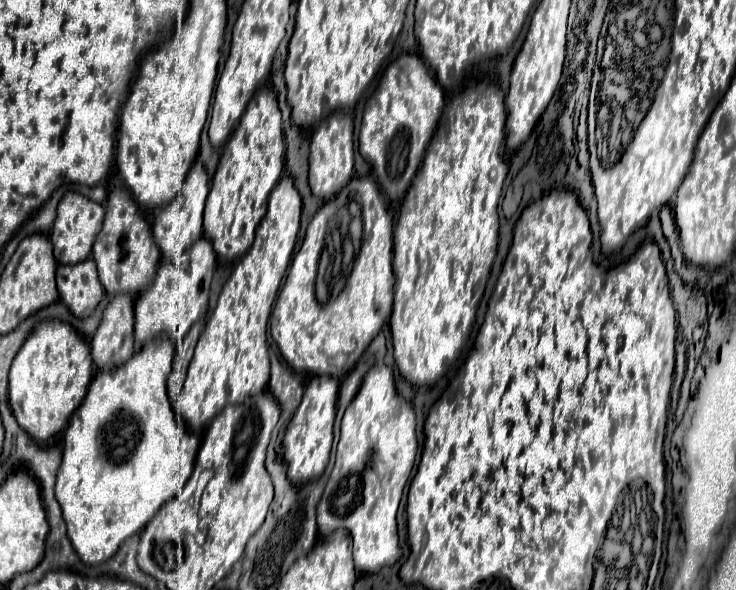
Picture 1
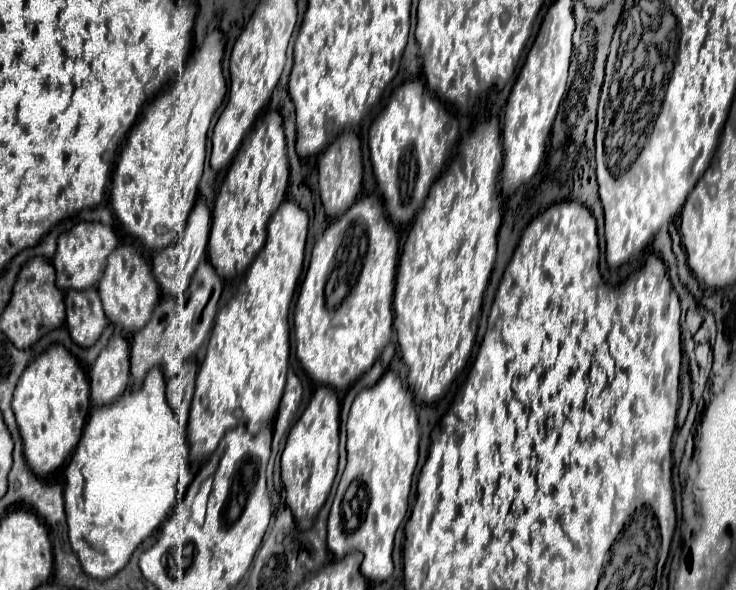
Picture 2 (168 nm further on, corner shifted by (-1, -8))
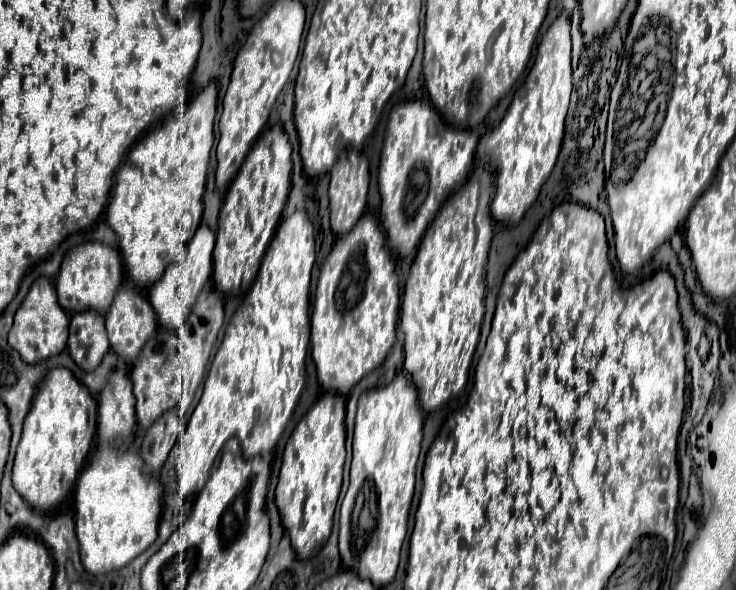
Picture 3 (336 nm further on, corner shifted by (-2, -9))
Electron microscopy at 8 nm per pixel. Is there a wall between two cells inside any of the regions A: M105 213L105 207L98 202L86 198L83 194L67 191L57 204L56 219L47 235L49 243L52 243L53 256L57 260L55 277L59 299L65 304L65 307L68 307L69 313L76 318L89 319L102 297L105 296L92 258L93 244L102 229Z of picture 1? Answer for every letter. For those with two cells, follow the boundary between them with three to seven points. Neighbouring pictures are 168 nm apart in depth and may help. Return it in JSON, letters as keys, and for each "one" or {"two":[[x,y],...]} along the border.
{"A":{"two":[[91,258],[89,257],[78,263],[57,265]]}}

